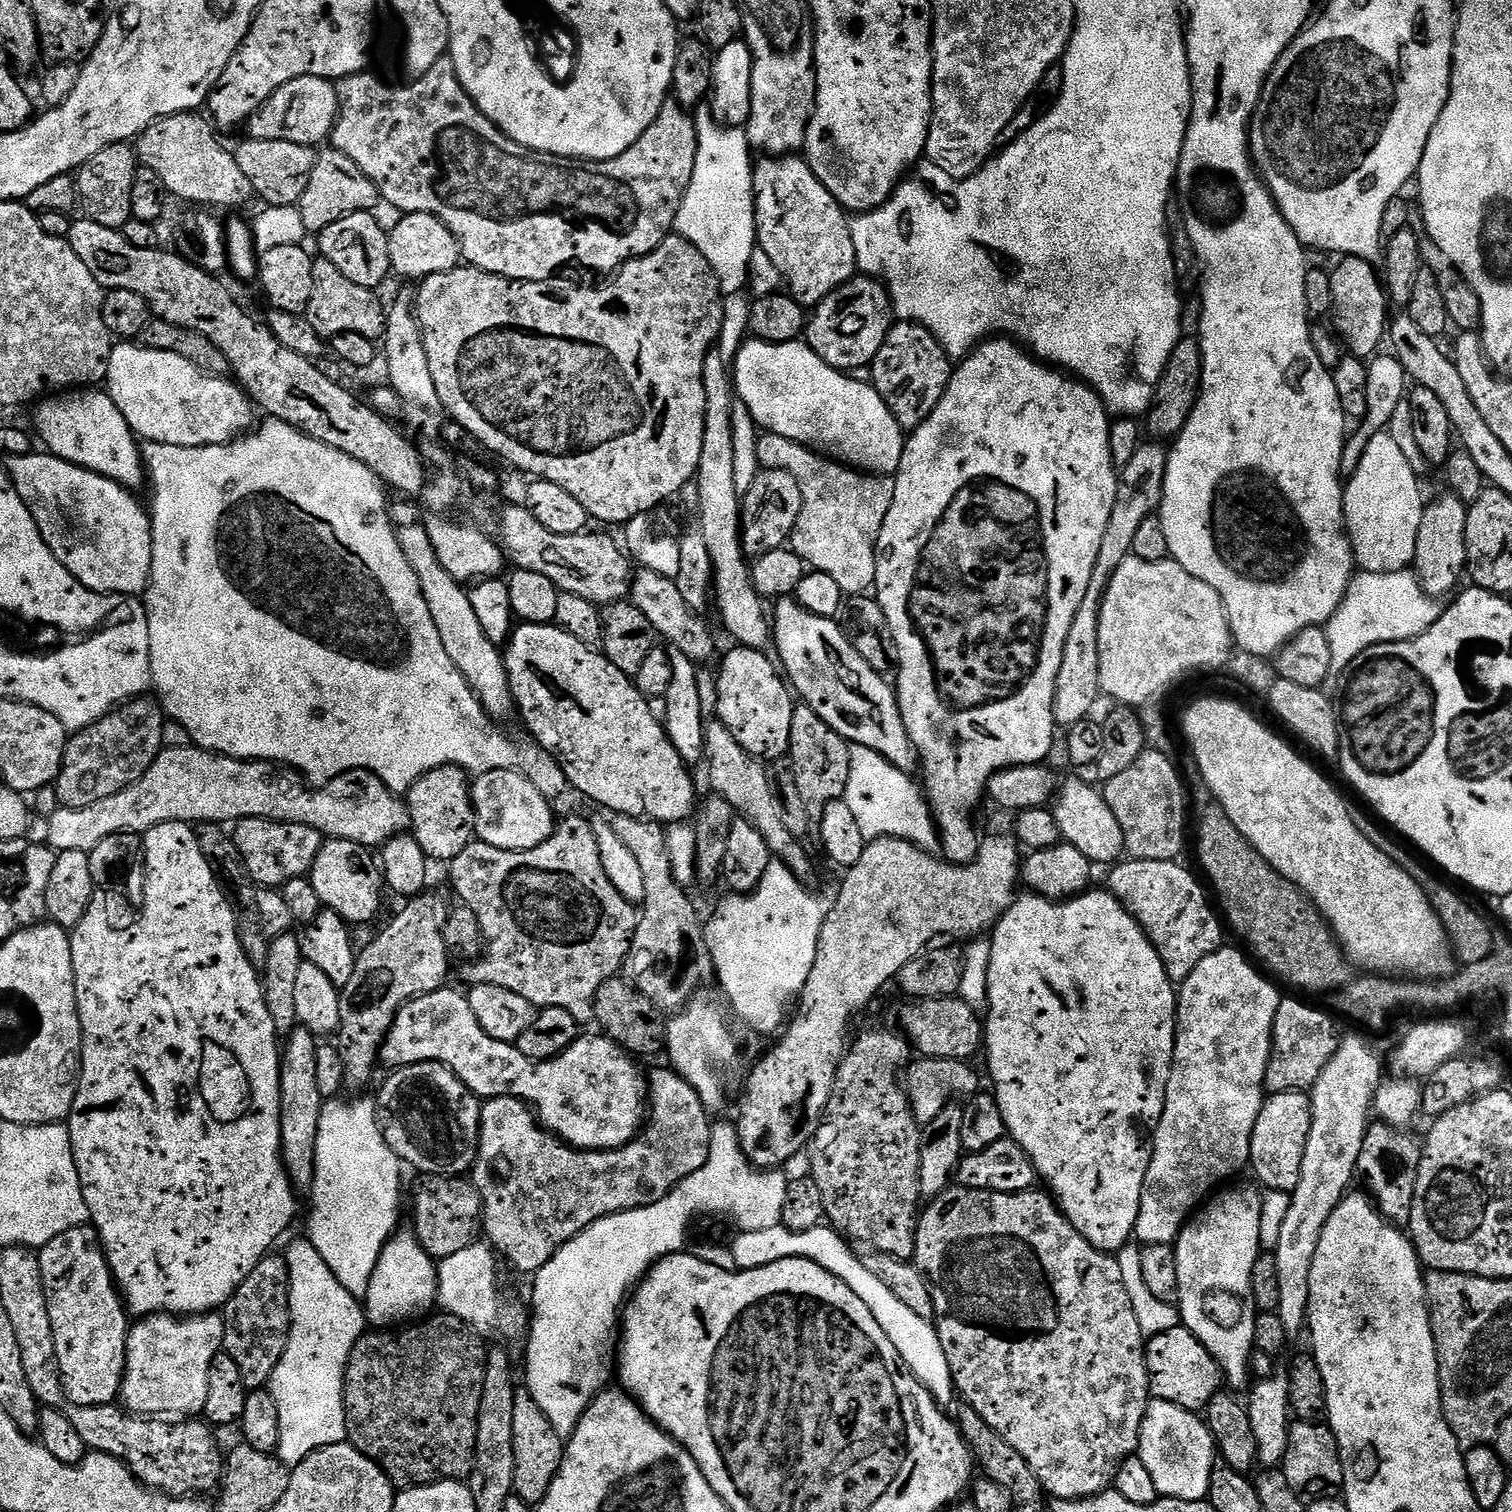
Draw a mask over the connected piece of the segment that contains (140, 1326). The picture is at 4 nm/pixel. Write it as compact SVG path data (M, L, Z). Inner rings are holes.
M157 1314L137 1319L131 1325L124 1380L119 1399L127 1411L145 1418L196 1418L206 1406L208 1375L214 1358L224 1346L224 1318L205 1314L181 1318Z

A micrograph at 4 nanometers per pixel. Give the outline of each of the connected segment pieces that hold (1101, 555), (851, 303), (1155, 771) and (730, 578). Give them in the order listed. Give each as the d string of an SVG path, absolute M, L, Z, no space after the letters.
M1160 442L1141 443L1138 454L1134 454L1134 458L1130 458L1130 462L1119 473L1114 510L1110 514L1106 534L1102 534L1102 550L1098 550L1098 562L1094 562L1094 574L1090 578L1086 598L1082 598L1082 606L1078 606L1078 614L1074 614L1074 622L1070 626L1070 634L1066 638L1062 654L1062 666L1058 670L1052 706L1057 725L1071 726L1089 719L1093 715L1092 707L1095 706L1096 699L1101 699L1098 666L1100 607L1110 578L1131 553L1138 526L1142 526L1142 522L1146 522L1146 518L1159 509L1160 500L1164 497L1164 478L1169 454L1169 449L1164 447L1165 445Z
M857 274L851 280L838 286L829 296L817 304L806 320L806 343L812 347L814 354L822 358L831 368L852 370L848 368L867 369L872 360L882 350L882 342L886 342L888 331L894 323L892 301L888 298L888 289L879 279Z
M1145 750L1134 766L1103 781L1104 802L1114 810L1114 818L1118 818L1118 826L1122 828L1124 851L1133 860L1179 861L1184 852L1188 800L1184 797L1184 784L1180 781L1179 770L1172 765L1172 758L1167 752Z
M714 354L706 358L703 368L704 388L704 432L702 442L702 458L700 469L695 474L694 480L701 492L701 528L705 538L706 550L712 563L711 591L714 593L714 606L724 623L724 628L733 636L735 643L741 648L767 649L770 644L770 620L764 616L765 601L754 590L750 564L744 552L740 549L740 506L742 498L734 490L734 446L732 430L732 384L730 376L726 374L727 363Z

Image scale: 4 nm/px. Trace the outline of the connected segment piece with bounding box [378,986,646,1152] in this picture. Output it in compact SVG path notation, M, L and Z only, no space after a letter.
M452 986L439 988L437 992L403 1004L384 1033L378 1060L388 1070L431 1060L435 1064L445 1064L478 1098L511 1098L534 1106L539 1123L553 1136L559 1136L570 1147L586 1152L609 1152L612 1148L621 1148L637 1136L646 1120L645 1077L644 1080L640 1077L637 1061L613 1040L603 1034L581 1035L552 1060L530 1060L517 1050L515 1043L487 1036L478 1018L474 1018L474 1010L470 1010L467 995L463 991L455 992Z

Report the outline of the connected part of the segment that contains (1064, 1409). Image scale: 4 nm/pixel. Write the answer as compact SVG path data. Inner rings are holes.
M949 1186L931 1197L927 1204L918 1216L914 1263L930 1290L934 1327L940 1336L946 1362L950 1362L955 1391L964 1395L963 1403L967 1407L973 1408L999 1436L1014 1446L1014 1450L1018 1450L1018 1454L1022 1454L1022 1458L1026 1458L1041 1488L1052 1500L1081 1500L1109 1491L1120 1473L1121 1464L1139 1449L1140 1427L1150 1403L1148 1371L1144 1361L1146 1337L1138 1326L1134 1306L1130 1306L1130 1294L1126 1294L1126 1282L1122 1282L1119 1259L1086 1242L1086 1238L1082 1238L1082 1234L1078 1234L1078 1230L1064 1217L1060 1205L1044 1190L987 1192Z

